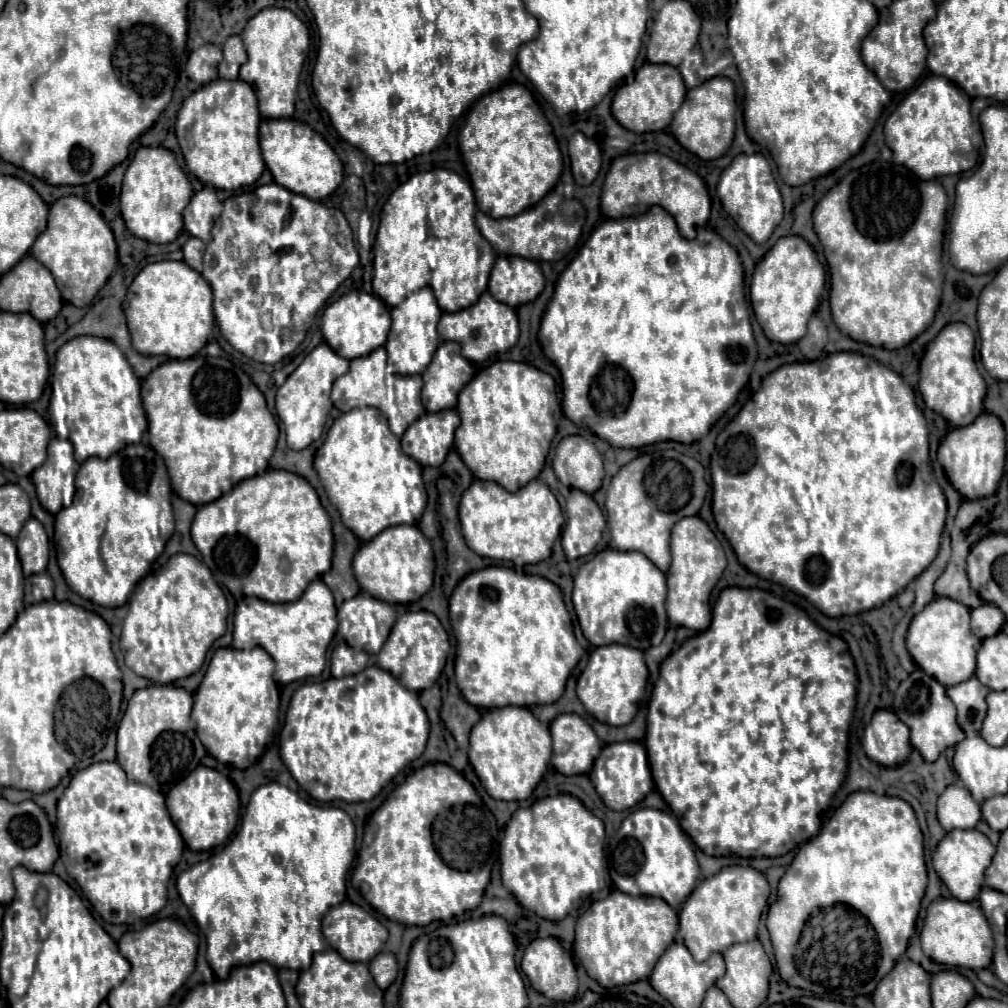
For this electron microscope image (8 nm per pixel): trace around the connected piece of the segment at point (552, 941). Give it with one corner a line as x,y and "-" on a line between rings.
555,937
547,939
533,939
525,947
525,955
521,959
521,969
527,975
531,987
539,993
543,993
551,1001
571,1001
577,993
577,971
573,965
571,955
561,947
561,943

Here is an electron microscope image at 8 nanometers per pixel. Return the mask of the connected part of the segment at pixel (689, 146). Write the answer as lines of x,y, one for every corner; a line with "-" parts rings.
713,77
703,85
687,91
683,105
675,113
675,119
671,121
671,133
681,143
681,147
695,153
697,157
717,159
725,155
725,151
731,147
733,133
735,133
735,119
733,119
735,110
735,87
731,79

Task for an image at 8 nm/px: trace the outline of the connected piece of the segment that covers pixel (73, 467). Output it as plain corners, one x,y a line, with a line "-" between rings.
53,437
47,447
47,461
31,473
39,503
49,513
55,515
73,502
78,468
71,443

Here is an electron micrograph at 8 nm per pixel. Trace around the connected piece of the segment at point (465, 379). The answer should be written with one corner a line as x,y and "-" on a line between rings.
443,341
439,351
435,351
435,359
423,373
421,399
425,409
429,413
453,409
457,405
459,391
469,383
473,373
475,369
467,359
463,359
459,343

